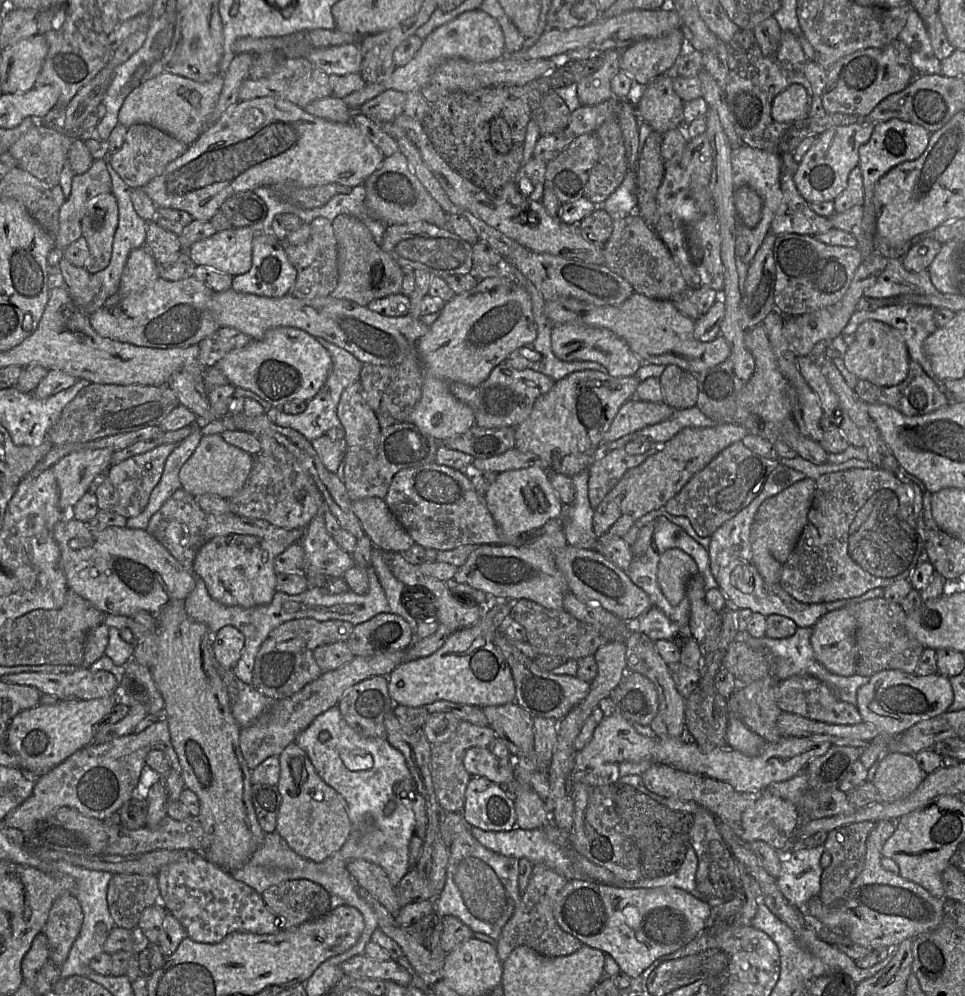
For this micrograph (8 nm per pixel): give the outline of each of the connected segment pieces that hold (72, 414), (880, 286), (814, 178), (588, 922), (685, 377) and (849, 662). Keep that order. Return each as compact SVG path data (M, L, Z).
M90 382L64 407L60 417L48 433L48 440L53 446L87 442L133 432L148 426L158 426L178 404L176 393L167 384L149 386Z
M888 259L888 263L876 283L865 290L864 296L874 299L901 297L911 294L940 293L932 284L928 270L907 271L901 259Z
M855 123L837 126L818 136L794 173L796 188L809 204L834 201L846 189L850 172L859 164L859 148L870 139L874 126Z
M568 880L557 894L553 913L559 927L583 945L611 955L620 971L637 978L662 956L681 949L710 923L712 906L672 887L626 889L594 880Z
M674 364L665 366L660 378L664 402L674 410L696 406L697 376Z
M844 608L825 614L814 625L810 643L817 661L829 672L856 674L856 629L856 619Z

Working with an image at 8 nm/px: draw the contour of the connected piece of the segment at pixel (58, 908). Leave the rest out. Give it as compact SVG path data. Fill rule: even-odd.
M62 895L54 901L42 933L48 939L49 962L58 968L66 961L83 920L81 905L74 895Z

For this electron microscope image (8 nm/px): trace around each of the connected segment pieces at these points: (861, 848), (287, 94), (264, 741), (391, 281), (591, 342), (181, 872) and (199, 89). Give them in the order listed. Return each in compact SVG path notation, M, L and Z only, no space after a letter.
M864 821L836 828L827 833L823 846L831 855L830 864L821 874L821 889L817 898L825 906L838 903L850 888L852 882L861 872L864 864L866 840L876 822Z
M290 58L281 61L275 71L266 78L253 80L248 77L245 79L240 87L239 99L245 101L254 98L274 97L305 108L317 99L332 95L329 75L318 69L306 58Z
M407 651L383 653L373 656L358 656L342 667L323 673L318 679L306 684L291 697L274 701L251 724L241 728L240 749L250 770L270 756L279 756L314 719L333 706L337 706L342 695L354 685L373 676L386 676L406 660Z
M340 214L332 220L338 246L338 284L330 294L337 299L367 306L371 301L402 293L402 269L375 242L372 233L358 218Z
M573 323L553 325L551 327L551 348L554 355L562 361L596 362L602 365L605 372L614 378L635 376L642 364L623 339L605 328Z
M183 851L184 855L164 866L157 878L160 903L182 924L187 937L199 943L217 943L233 932L273 934L281 930L261 894L207 861L202 853Z
M170 73L146 79L125 98L118 114L118 121L126 127L134 124L151 125L191 145L204 131L223 85L224 76L221 73L203 83Z

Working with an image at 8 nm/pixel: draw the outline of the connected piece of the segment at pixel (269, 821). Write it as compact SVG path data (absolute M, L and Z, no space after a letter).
M252 784L252 803L258 822L266 834L276 831L281 799L277 785Z

